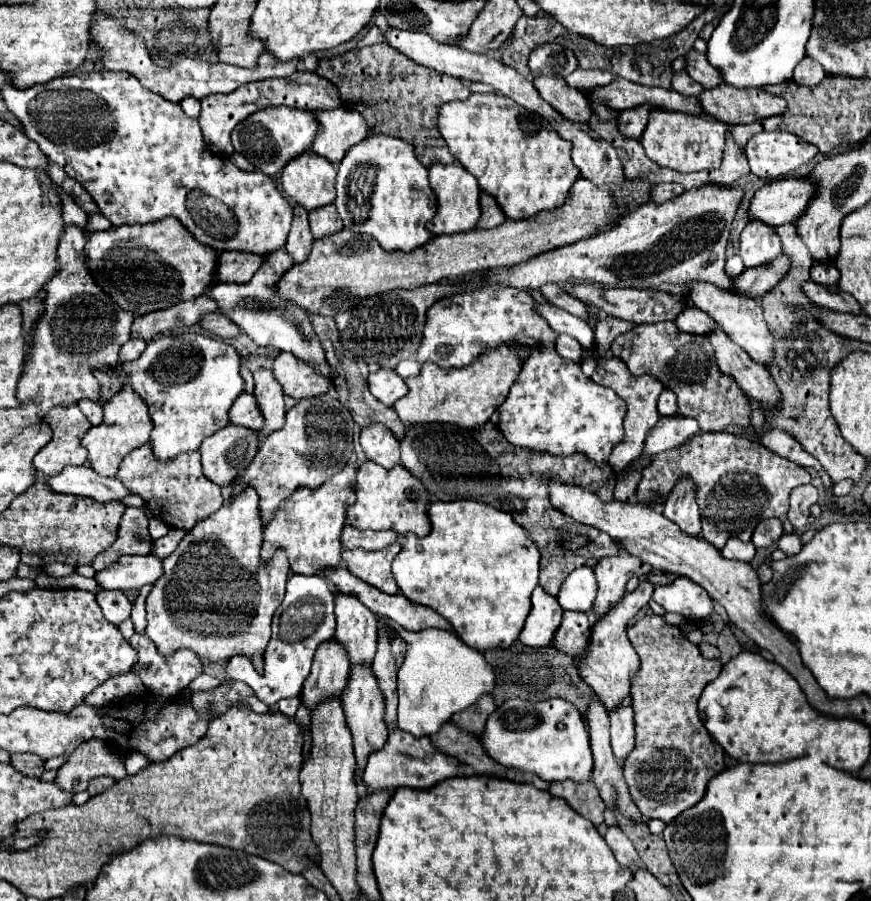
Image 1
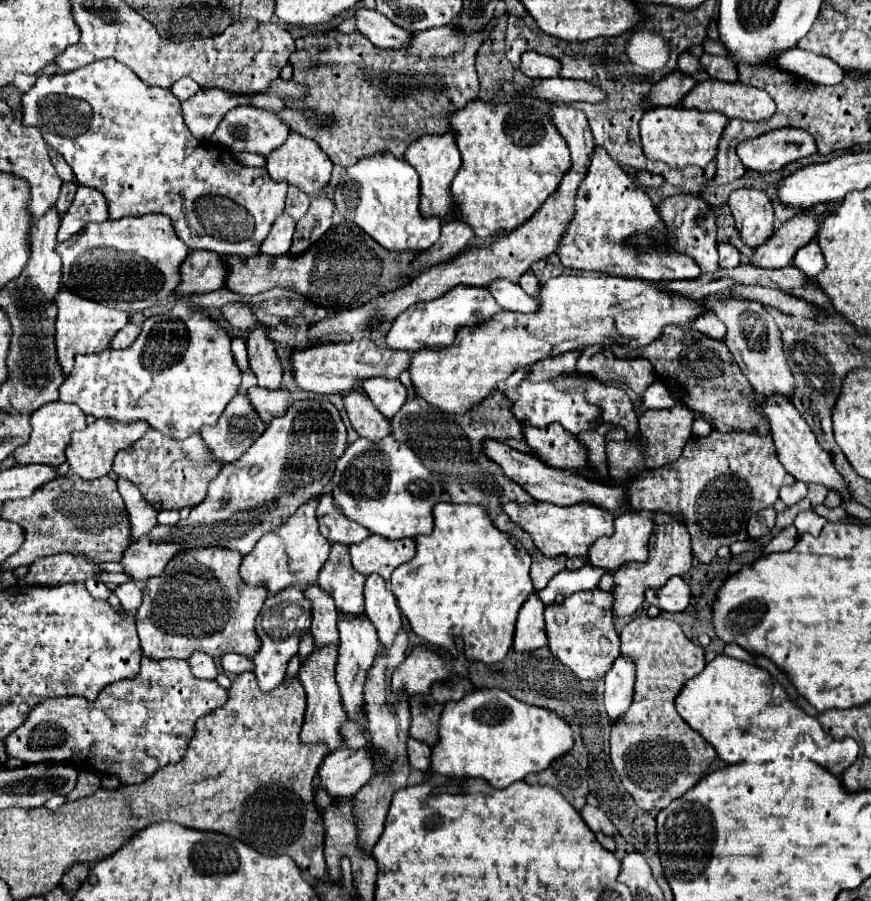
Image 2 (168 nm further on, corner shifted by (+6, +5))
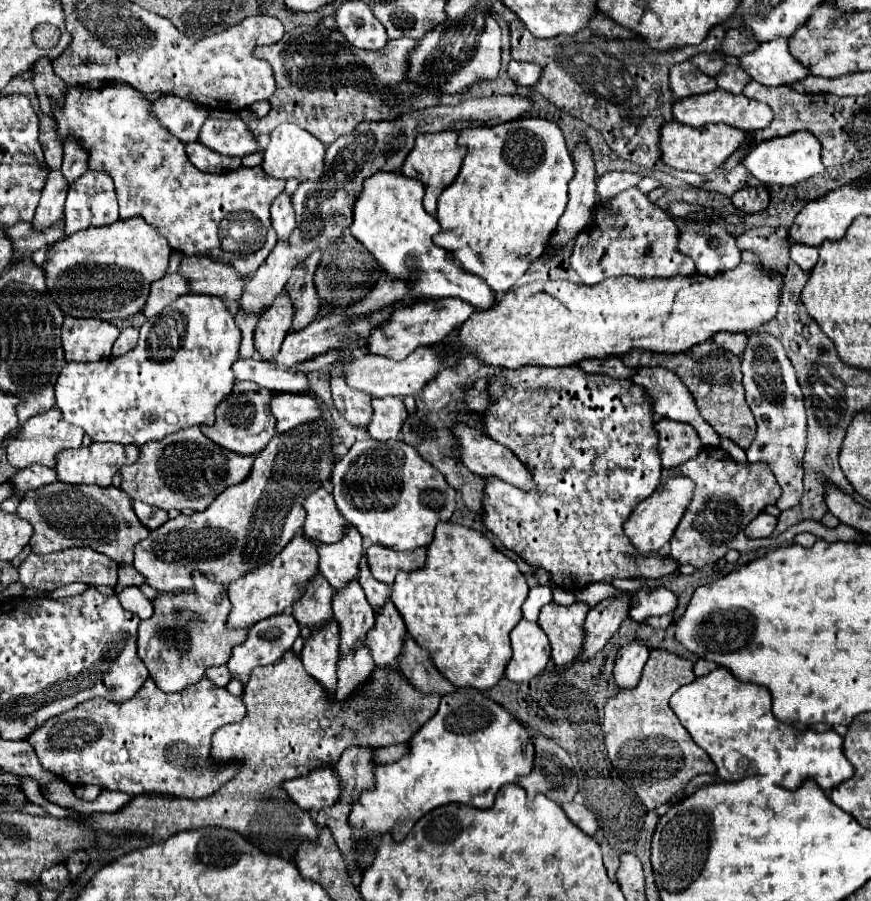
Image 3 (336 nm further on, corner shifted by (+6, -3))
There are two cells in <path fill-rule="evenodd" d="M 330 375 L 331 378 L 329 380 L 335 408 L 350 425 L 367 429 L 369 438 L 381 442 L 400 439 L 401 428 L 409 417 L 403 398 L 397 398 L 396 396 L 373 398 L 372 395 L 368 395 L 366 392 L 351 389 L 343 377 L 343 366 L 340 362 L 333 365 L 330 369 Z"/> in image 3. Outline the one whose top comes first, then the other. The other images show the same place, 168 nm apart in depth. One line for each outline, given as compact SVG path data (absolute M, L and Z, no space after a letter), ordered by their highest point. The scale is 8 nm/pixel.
M340 362L333 365L330 369L330 375L332 399L336 410L350 425L367 429L373 416L371 407L373 396L348 387L343 377L343 366Z
M396 396L373 398L371 401L372 421L367 427L369 438L381 442L399 440L401 428L409 417L404 404L403 398Z

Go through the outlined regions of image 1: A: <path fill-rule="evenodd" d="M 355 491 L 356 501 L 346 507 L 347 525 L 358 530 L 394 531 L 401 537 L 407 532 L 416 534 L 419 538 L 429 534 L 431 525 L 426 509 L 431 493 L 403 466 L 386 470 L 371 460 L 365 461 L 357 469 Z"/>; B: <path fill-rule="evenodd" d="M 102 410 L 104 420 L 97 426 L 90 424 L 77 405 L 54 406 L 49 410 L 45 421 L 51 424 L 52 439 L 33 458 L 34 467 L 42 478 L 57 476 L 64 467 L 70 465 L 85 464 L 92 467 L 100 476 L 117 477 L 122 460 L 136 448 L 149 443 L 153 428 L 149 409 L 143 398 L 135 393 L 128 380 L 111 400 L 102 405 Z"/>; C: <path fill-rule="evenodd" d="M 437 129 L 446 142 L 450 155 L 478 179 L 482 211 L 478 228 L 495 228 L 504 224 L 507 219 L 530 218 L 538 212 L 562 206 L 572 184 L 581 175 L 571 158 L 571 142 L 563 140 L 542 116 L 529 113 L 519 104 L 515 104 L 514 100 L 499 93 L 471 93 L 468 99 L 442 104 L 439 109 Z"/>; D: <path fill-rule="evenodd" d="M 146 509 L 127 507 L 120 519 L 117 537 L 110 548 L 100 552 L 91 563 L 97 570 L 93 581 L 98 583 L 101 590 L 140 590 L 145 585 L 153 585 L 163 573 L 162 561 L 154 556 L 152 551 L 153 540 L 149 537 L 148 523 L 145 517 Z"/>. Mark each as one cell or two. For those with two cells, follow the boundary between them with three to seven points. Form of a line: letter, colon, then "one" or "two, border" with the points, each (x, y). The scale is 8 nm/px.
A: one
B: two, border (91, 425), (80, 441), (86, 451), (87, 463)
C: two, border (481, 191), (486, 191), (497, 201), (506, 219)
D: two, border (150, 553), (120, 555), (109, 565), (97, 571)

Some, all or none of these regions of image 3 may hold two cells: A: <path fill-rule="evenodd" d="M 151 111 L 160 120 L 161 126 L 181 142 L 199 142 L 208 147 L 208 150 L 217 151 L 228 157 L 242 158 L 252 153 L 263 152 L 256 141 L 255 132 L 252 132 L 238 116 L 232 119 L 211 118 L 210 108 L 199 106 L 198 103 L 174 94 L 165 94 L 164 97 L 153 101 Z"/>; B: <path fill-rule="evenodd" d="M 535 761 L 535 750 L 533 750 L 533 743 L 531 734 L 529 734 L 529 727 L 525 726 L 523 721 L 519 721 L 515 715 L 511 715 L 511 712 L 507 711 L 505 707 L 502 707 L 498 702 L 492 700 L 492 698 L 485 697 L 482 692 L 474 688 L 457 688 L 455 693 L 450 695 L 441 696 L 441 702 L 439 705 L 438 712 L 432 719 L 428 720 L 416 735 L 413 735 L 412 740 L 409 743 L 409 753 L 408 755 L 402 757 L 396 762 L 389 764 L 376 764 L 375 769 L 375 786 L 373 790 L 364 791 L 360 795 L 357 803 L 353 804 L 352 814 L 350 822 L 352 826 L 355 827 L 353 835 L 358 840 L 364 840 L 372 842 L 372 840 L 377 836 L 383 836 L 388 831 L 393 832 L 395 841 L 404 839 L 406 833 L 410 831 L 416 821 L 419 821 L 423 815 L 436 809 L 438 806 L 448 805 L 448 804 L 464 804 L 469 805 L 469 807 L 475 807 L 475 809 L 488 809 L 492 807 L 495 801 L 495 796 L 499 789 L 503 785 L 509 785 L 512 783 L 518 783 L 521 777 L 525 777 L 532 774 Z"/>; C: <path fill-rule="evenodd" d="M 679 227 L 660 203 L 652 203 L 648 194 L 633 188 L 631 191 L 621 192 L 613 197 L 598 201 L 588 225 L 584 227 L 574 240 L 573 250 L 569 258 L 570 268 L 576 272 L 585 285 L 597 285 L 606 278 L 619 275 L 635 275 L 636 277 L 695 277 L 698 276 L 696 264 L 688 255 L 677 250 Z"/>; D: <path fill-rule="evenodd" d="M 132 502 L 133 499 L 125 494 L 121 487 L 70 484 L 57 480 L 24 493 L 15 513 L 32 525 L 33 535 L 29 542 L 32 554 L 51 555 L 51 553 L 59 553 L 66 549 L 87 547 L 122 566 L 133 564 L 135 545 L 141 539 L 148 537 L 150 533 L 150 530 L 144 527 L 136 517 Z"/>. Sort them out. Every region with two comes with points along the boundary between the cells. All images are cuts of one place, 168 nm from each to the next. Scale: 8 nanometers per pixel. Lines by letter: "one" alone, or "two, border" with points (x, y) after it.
A: two, border (211, 118), (208, 118), (200, 127), (199, 134), (196, 137), (197, 141)
B: one
C: one
D: one

